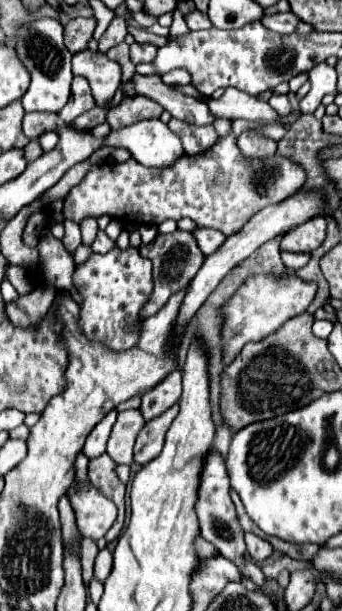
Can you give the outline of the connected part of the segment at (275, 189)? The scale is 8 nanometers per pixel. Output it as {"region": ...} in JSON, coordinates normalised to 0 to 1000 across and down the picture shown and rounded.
{"region":[[[675,216],[611,249],[582,255],[541,252],[488,275],[430,275],[389,259],[354,268],[278,268],[190,321],[184,354],[225,367],[249,354],[289,357],[295,350],[401,367],[471,367],[488,357],[523,360],[547,354],[582,373],[629,373],[658,386],[681,386],[746,347],[857,321],[886,298],[892,282],[839,259],[798,255],[787,259],[787,272],[781,265],[740,265],[711,255],[699,262],[699,242]]]}

